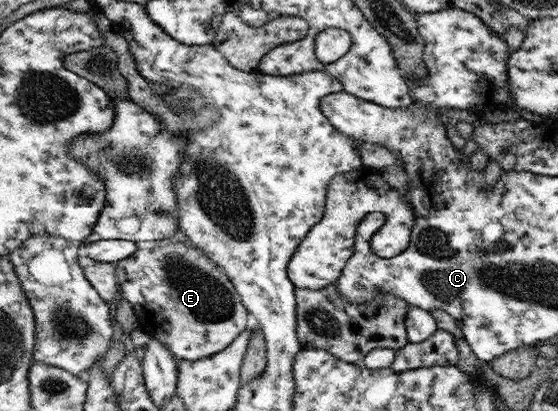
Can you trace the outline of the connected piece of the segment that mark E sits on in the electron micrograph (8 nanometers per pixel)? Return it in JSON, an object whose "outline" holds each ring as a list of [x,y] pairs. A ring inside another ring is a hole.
{"outline":[[[175,242],[150,249],[140,249],[130,258],[116,264],[121,284],[122,298],[128,299],[139,314],[140,324],[153,337],[166,342],[172,353],[188,361],[204,360],[222,353],[240,333],[246,330],[247,307],[242,306],[239,292],[232,288],[227,274],[198,248],[191,248],[186,242]]]}

